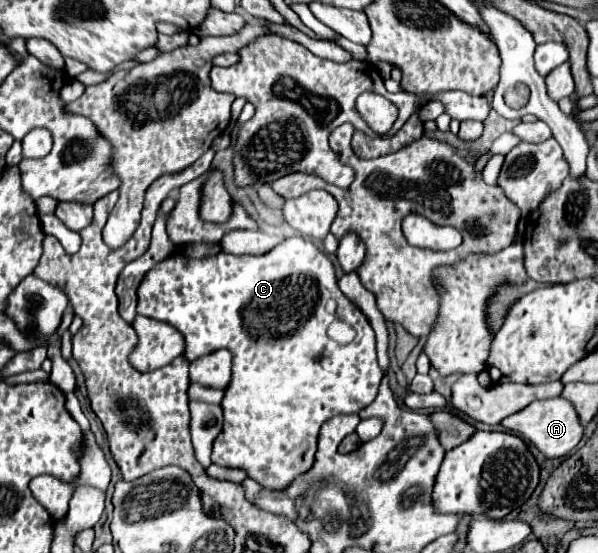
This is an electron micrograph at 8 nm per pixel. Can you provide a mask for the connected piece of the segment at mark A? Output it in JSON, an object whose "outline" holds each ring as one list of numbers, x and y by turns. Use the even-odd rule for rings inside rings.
{"outline":[[550,398,550,400,536,400,528,404,524,410,510,414,500,422,500,426,524,440,530,440,546,458,564,458,568,452,580,442,582,438,582,426,576,418,576,412,572,410,572,404,564,398]]}

